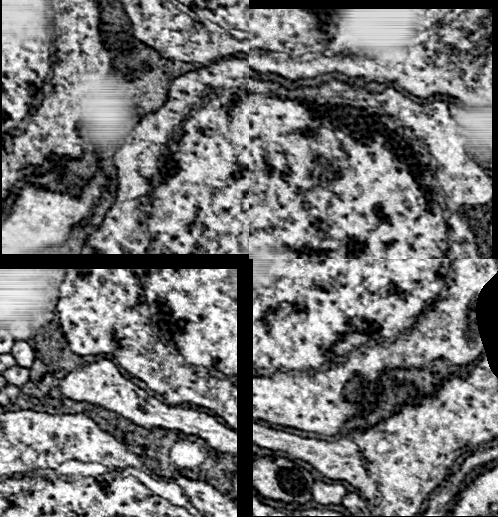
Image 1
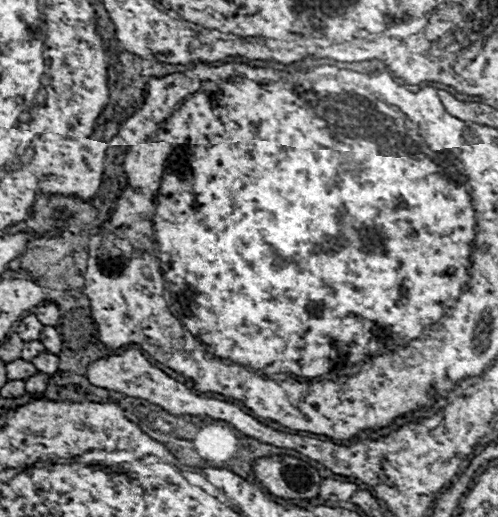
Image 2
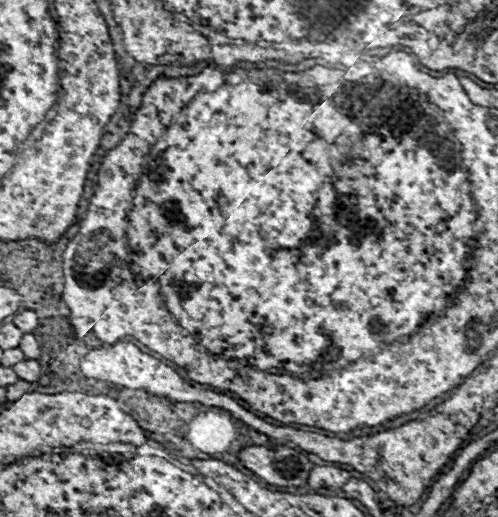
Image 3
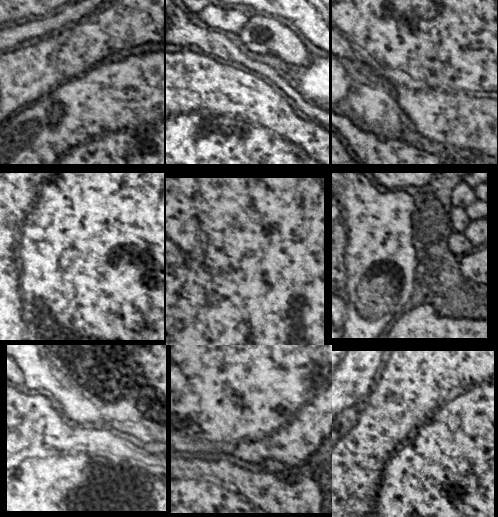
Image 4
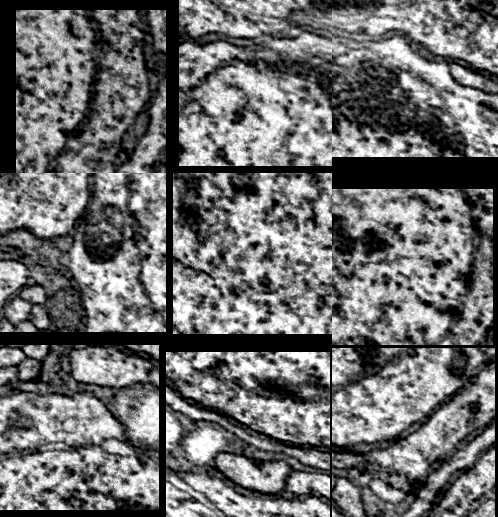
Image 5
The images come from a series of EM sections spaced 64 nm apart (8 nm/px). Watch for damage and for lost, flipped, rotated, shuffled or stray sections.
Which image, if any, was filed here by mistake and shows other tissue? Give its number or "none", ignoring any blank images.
none

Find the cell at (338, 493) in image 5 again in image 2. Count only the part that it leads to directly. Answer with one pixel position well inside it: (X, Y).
(363, 499)

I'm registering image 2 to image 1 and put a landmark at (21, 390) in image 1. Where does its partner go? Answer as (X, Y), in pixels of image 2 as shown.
(48, 379)

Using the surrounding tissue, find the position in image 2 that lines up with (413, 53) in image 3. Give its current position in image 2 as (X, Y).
(391, 63)

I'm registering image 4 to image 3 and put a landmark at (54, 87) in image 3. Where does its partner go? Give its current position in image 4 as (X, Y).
(392, 478)

